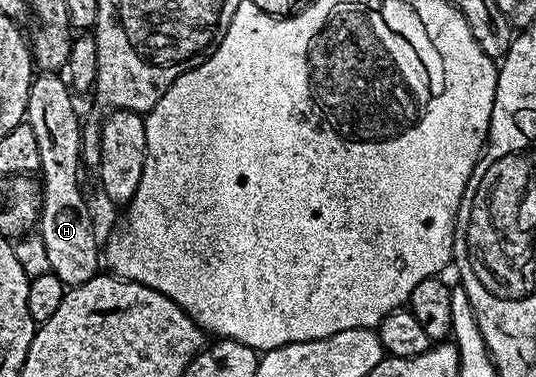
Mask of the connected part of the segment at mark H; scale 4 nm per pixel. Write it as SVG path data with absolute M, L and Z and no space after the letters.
M42 72L35 75L28 90L28 106L25 123L32 126L40 149L40 193L42 210L36 225L48 253L50 271L64 282L67 288L75 288L88 282L100 272L100 236L94 233L94 220L90 208L82 197L78 185L78 168L82 162L83 121L73 108L75 93L61 75Z

